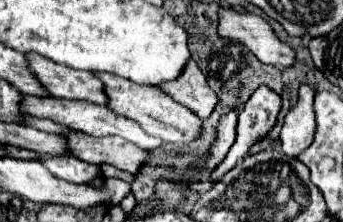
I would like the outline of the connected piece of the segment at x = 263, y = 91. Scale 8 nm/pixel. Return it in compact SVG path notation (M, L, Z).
M259 86L251 98L247 100L243 112L239 114L236 139L227 156L211 173L214 180L220 180L237 163L239 156L243 158L249 150L249 146L265 136L277 120L281 108L281 96L275 94L267 86Z

